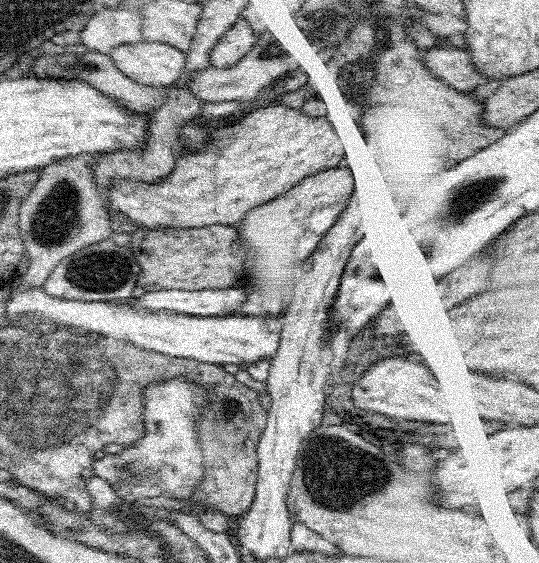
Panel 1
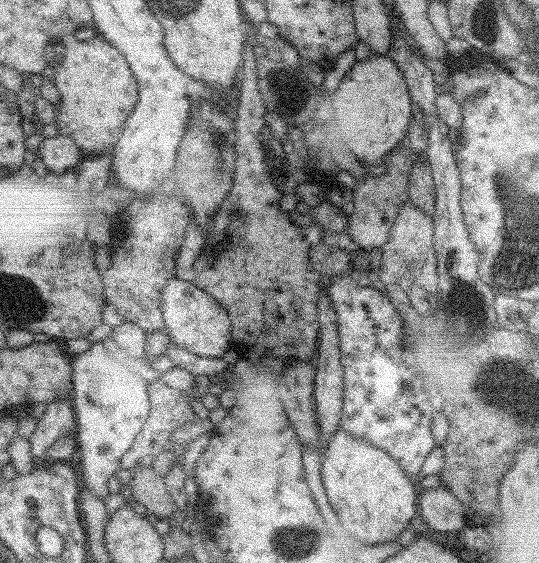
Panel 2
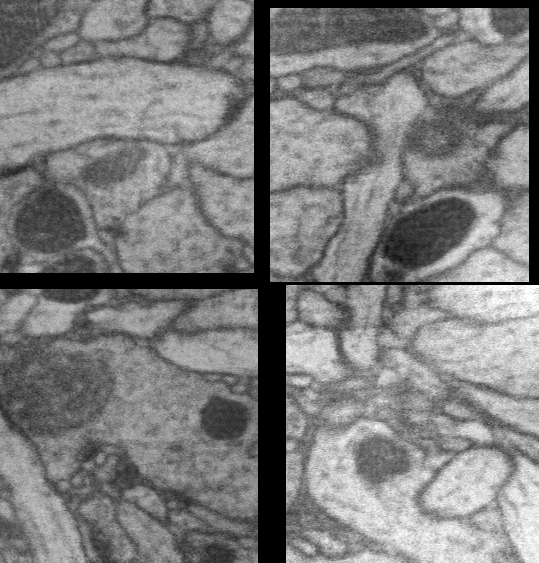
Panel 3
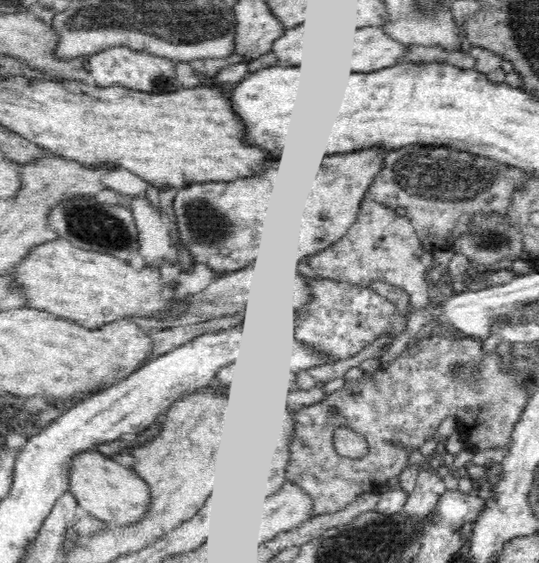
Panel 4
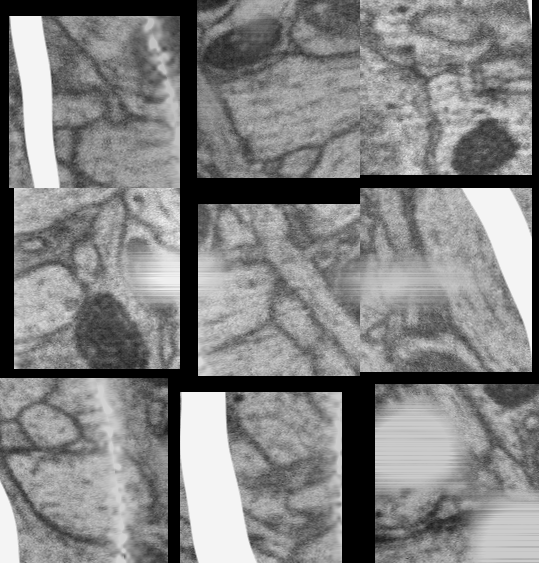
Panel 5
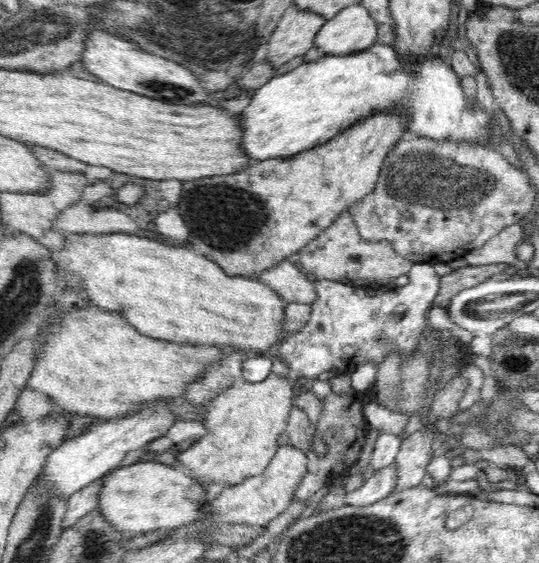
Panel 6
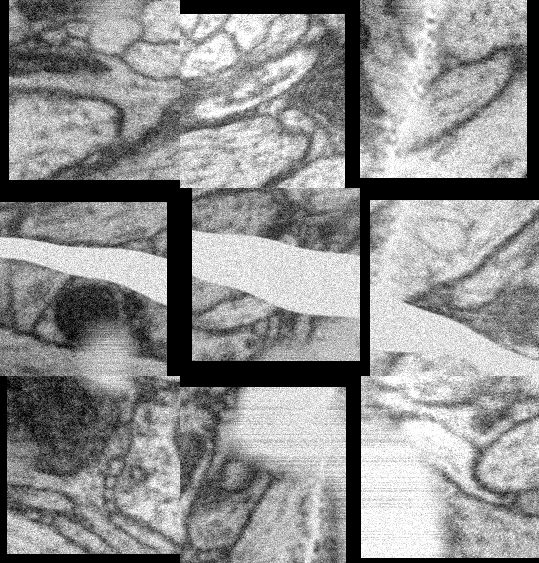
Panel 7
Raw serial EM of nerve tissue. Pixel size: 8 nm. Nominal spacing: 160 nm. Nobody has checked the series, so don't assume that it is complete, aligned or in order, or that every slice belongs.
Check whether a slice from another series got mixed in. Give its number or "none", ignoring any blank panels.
2

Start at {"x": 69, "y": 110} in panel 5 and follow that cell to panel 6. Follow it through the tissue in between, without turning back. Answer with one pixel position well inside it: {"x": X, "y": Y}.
{"x": 291, "y": 286}

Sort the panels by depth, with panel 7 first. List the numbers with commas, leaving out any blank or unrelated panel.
7, 1, 3, 4, 6, 5

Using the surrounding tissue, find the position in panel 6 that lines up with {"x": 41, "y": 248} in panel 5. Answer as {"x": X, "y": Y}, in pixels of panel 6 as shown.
{"x": 167, "y": 448}

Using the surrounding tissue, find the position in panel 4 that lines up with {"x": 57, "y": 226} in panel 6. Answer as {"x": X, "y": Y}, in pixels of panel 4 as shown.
{"x": 57, "y": 244}

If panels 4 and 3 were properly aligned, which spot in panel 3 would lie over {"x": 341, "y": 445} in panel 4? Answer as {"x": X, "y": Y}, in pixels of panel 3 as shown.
{"x": 216, "y": 448}

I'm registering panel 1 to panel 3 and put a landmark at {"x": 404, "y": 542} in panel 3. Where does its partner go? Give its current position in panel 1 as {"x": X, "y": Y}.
{"x": 355, "y": 546}

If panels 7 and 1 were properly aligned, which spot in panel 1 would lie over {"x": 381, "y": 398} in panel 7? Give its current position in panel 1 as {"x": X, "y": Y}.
{"x": 361, "y": 410}

